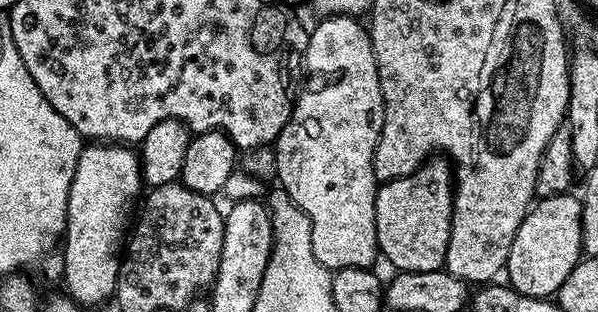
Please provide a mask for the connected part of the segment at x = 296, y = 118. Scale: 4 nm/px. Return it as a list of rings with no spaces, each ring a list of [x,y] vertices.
[[[323,16],[320,24],[310,29],[307,38],[307,50],[303,54],[302,67],[307,68],[307,77],[302,77],[301,87],[294,97],[291,106],[289,122],[281,130],[281,134],[273,141],[275,154],[275,176],[279,180],[278,187],[289,194],[289,198],[309,218],[313,230],[313,254],[317,262],[321,262],[329,270],[337,268],[371,268],[376,256],[380,255],[377,242],[377,222],[375,221],[375,193],[377,181],[373,170],[373,158],[377,150],[377,142],[383,125],[383,95],[381,94],[381,82],[377,74],[377,62],[371,45],[371,34],[366,27],[359,25],[360,21],[354,16]]]

